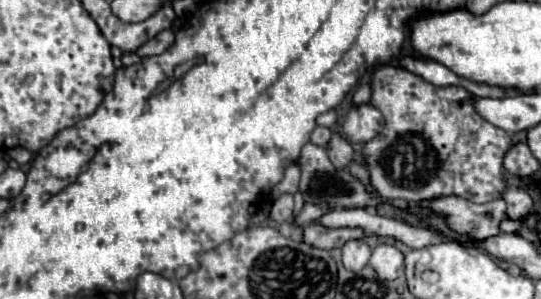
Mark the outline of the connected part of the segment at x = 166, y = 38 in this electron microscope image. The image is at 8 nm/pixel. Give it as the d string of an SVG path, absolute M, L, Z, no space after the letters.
M167 29L167 31L161 31L157 37L153 37L153 39L149 39L145 45L141 45L135 53L139 55L139 57L149 57L149 55L161 55L171 43L173 43L173 31L171 29Z

